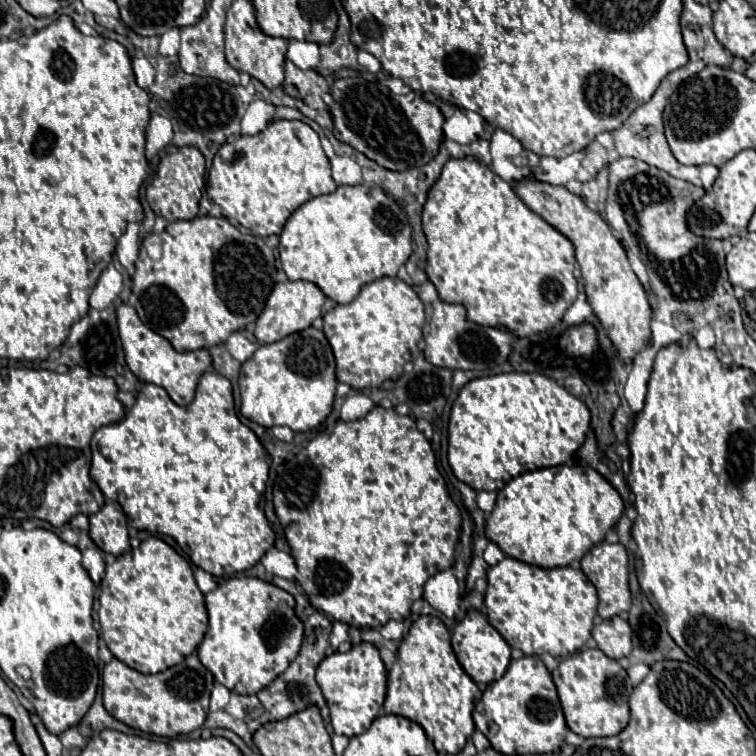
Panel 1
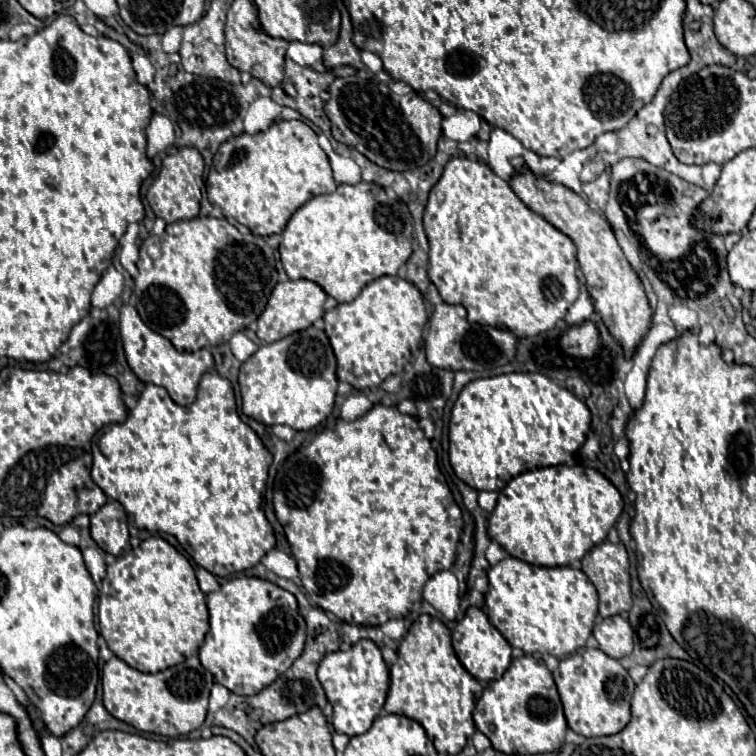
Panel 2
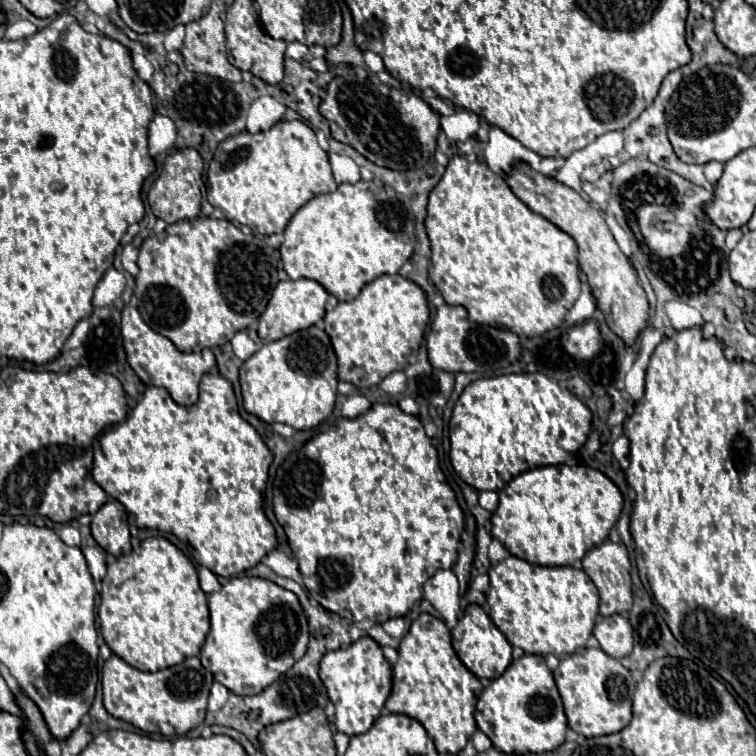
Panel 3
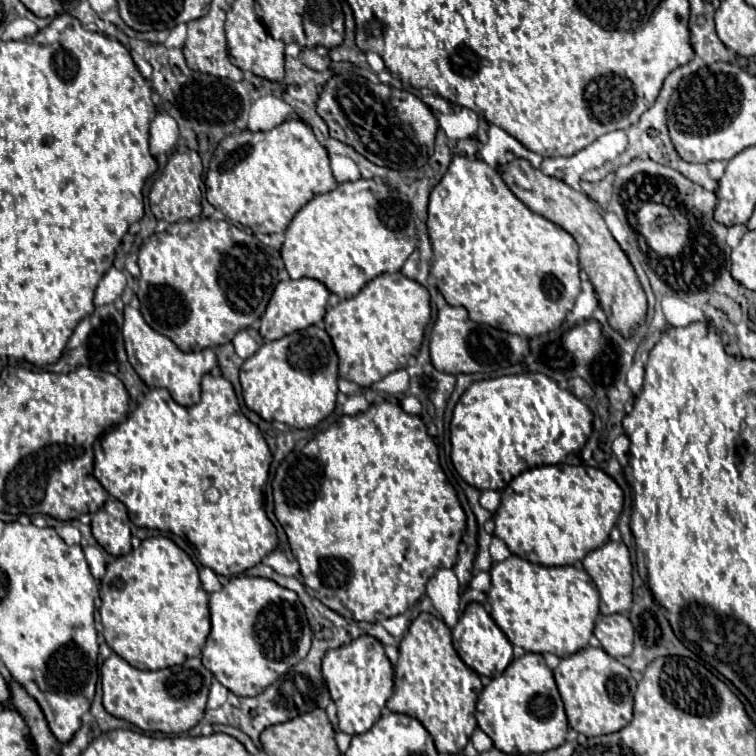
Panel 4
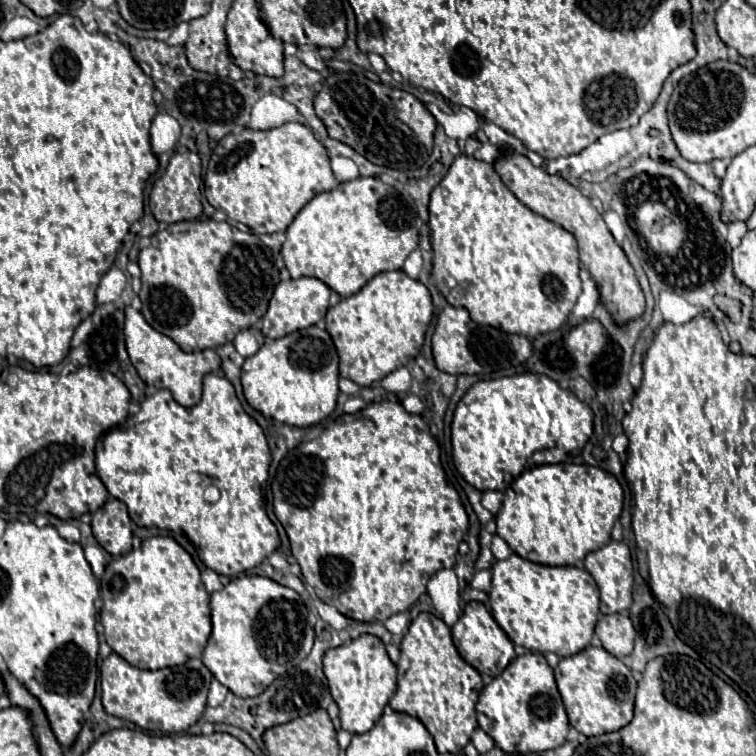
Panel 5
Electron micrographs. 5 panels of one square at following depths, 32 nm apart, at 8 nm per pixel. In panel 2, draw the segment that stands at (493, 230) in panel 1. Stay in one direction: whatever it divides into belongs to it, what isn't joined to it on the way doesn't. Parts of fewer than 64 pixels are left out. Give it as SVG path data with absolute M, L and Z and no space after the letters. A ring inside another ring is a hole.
M464 156L448 160L442 178L430 192L424 230L430 242L428 278L438 288L444 302L460 304L468 310L470 322L506 328L518 338L536 336L552 330L580 294L574 242L540 214L532 212L512 192L510 184L496 176L484 162L468 160Z

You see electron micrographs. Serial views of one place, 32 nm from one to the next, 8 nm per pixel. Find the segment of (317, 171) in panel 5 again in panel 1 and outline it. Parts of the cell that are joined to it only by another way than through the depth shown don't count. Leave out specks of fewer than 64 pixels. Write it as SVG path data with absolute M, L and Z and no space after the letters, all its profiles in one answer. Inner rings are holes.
M274 120L260 134L238 136L222 144L206 180L208 198L222 208L222 216L236 220L254 236L280 234L298 206L334 190L336 182L332 180L320 138L300 120Z

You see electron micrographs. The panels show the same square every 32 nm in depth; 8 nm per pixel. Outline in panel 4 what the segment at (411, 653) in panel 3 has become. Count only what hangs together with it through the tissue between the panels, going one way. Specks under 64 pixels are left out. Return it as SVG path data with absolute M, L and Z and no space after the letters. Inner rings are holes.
M422 612L408 628L400 642L400 658L396 662L396 688L388 700L392 712L418 718L434 738L440 754L462 752L474 732L476 700L482 692L482 682L472 668L468 668L452 646L450 628L436 616Z

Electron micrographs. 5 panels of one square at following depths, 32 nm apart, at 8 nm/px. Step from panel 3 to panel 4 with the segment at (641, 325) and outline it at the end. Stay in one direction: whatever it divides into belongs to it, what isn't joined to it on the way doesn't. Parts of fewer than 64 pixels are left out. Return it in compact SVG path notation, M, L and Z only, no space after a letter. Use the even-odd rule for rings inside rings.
M514 158L508 164L498 166L498 172L506 186L514 192L518 200L522 200L532 212L548 218L550 222L564 228L568 234L572 234L580 248L580 268L586 270L590 282L596 288L598 302L608 314L608 320L614 330L628 336L634 326L644 322L646 318L646 294L636 278L636 272L624 254L624 250L618 246L614 236L610 234L602 214L596 210L594 202L584 196L582 192L574 190L566 182L546 176L542 170L534 168L524 158Z

